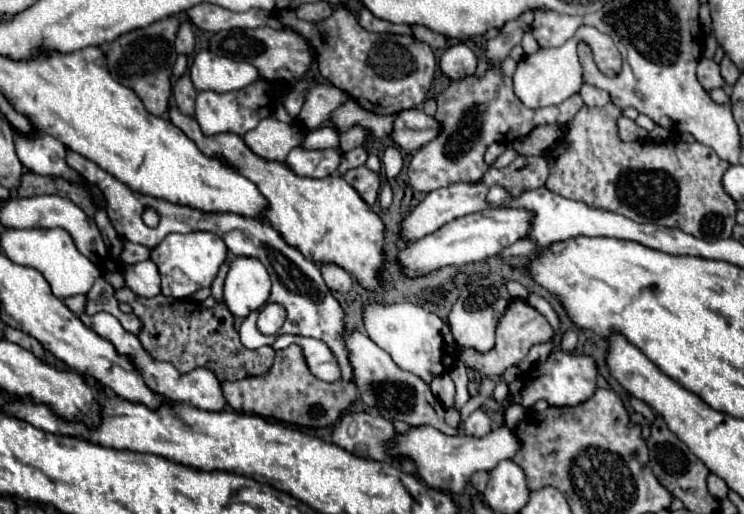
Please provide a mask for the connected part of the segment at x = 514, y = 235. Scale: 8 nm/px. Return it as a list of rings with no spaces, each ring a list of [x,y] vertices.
[[[487,208],[483,212],[463,216],[459,220],[453,220],[451,224],[445,224],[439,228],[439,232],[433,232],[415,244],[411,244],[407,250],[399,254],[399,260],[405,268],[407,276],[425,276],[431,270],[439,270],[443,266],[463,266],[469,262],[481,262],[485,258],[495,256],[503,248],[515,244],[517,240],[529,238],[529,230],[533,224],[533,212],[525,208]]]

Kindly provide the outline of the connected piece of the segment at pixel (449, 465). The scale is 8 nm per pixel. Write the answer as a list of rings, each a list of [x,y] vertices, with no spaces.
[[[417,426],[411,428],[407,434],[397,436],[397,446],[393,448],[393,454],[411,458],[417,464],[419,476],[427,482],[427,486],[449,494],[459,494],[465,490],[469,478],[475,472],[491,472],[501,460],[513,458],[519,450],[521,442],[517,438],[517,432],[507,426],[501,426],[483,438],[447,436],[431,426]]]

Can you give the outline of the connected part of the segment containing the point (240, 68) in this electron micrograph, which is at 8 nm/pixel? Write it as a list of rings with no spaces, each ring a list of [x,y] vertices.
[[[201,50],[195,56],[189,74],[197,90],[213,90],[213,92],[241,90],[259,80],[259,72],[255,66],[247,62],[229,60],[225,56],[215,56],[207,50]]]

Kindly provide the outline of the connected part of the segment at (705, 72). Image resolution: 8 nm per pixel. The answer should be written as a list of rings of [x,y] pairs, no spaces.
[[[699,60],[697,78],[699,78],[701,86],[705,88],[705,92],[711,92],[713,88],[721,88],[723,86],[723,78],[721,78],[719,66],[713,60]]]

